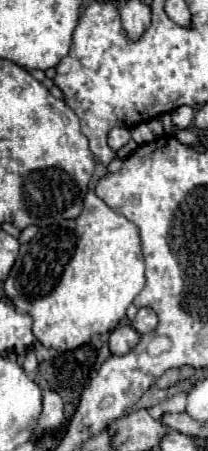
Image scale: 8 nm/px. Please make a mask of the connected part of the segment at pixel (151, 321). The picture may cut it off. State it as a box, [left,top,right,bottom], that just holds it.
[131,308,157,334]

